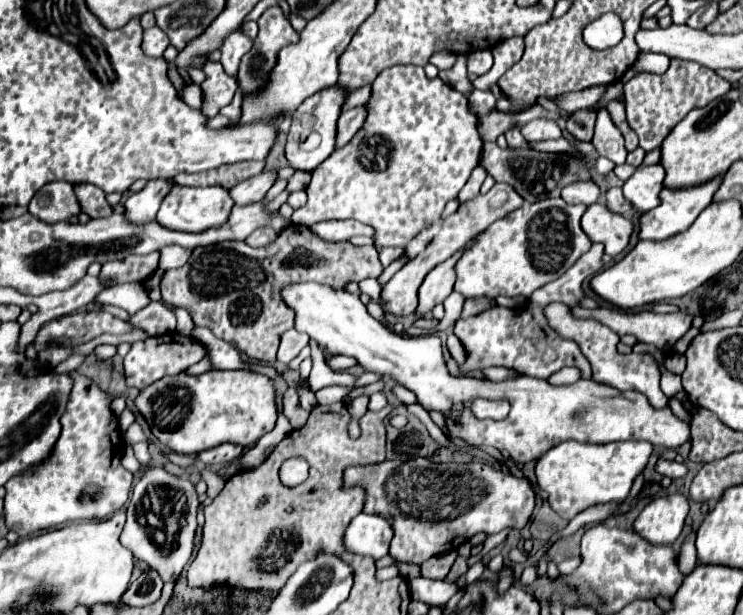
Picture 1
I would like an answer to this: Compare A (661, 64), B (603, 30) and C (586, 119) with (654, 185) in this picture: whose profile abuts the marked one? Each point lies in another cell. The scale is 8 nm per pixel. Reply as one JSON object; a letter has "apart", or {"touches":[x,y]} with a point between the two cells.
{"A":"apart","B":"apart","C":"apart"}

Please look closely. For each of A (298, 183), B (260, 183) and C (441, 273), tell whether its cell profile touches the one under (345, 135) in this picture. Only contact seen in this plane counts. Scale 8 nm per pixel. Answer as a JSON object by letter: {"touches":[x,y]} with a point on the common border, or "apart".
{"A":"apart","B":"apart","C":"apart"}

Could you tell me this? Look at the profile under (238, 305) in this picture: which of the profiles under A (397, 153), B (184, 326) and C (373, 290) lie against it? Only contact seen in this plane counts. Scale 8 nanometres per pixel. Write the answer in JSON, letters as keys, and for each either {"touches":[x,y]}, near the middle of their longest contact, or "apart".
{"A":{"touches":[302,224]},"B":{"touches":[187,311]},"C":{"touches":[366,278]}}

